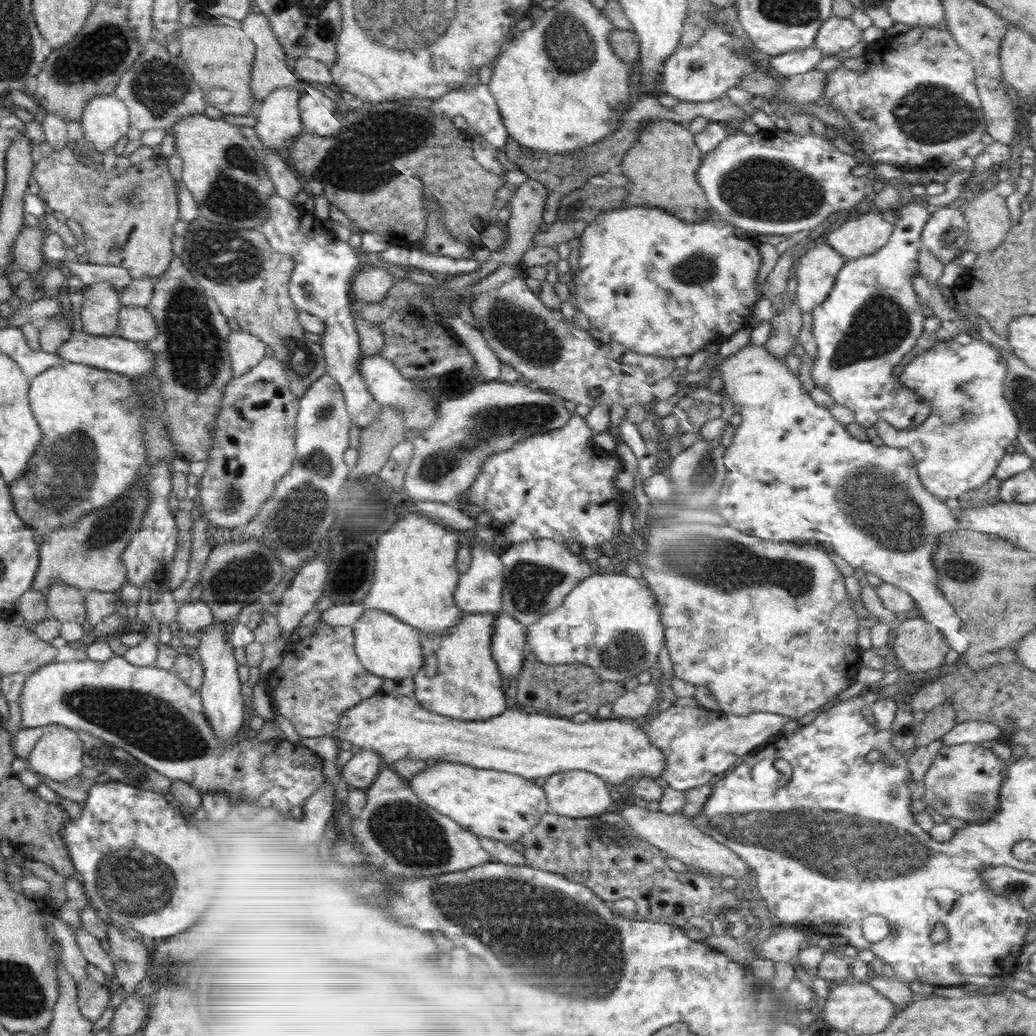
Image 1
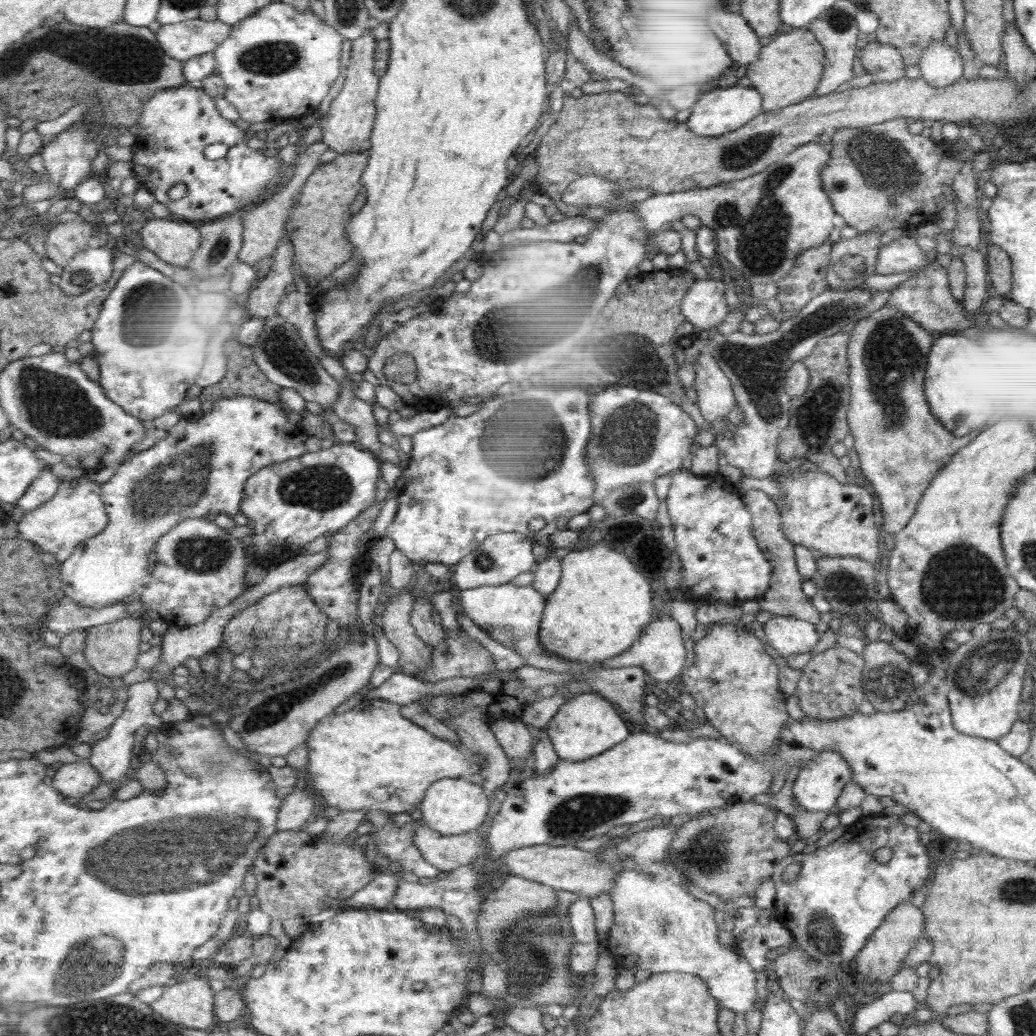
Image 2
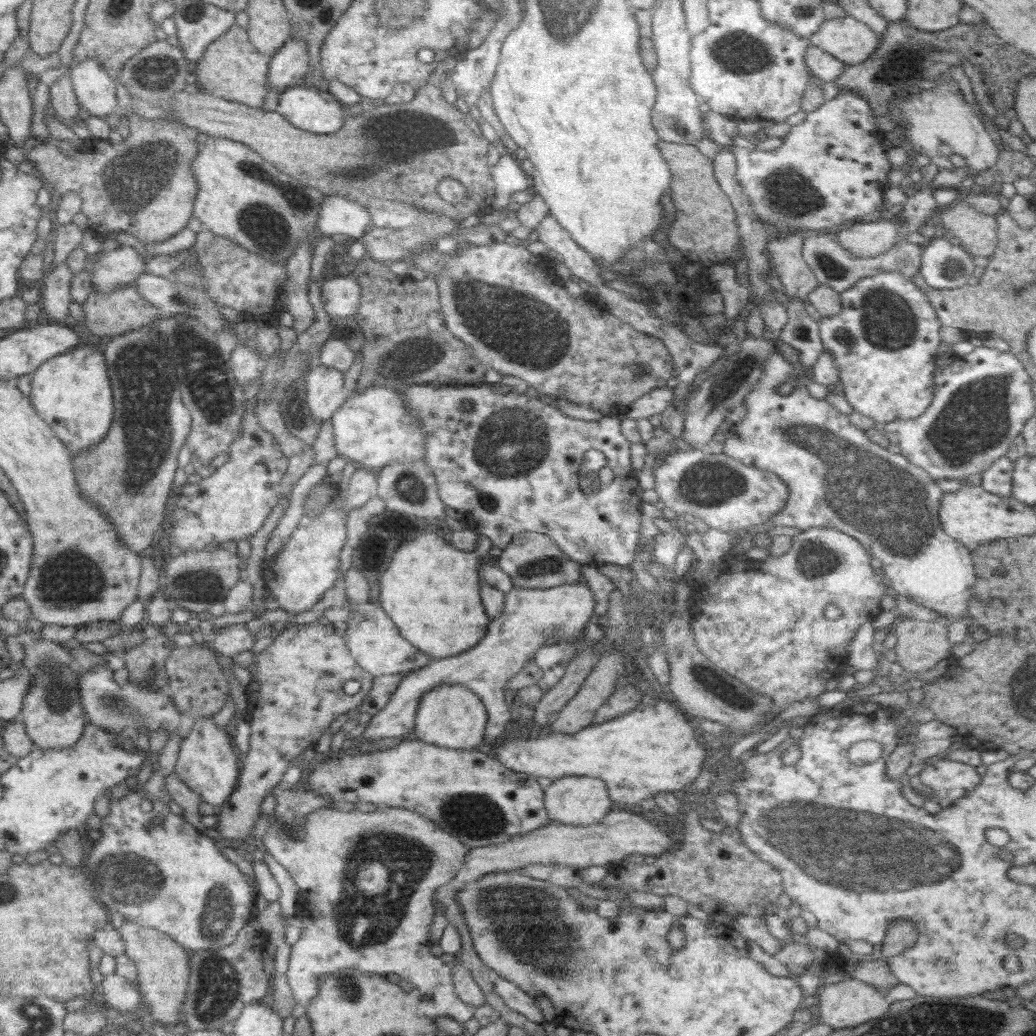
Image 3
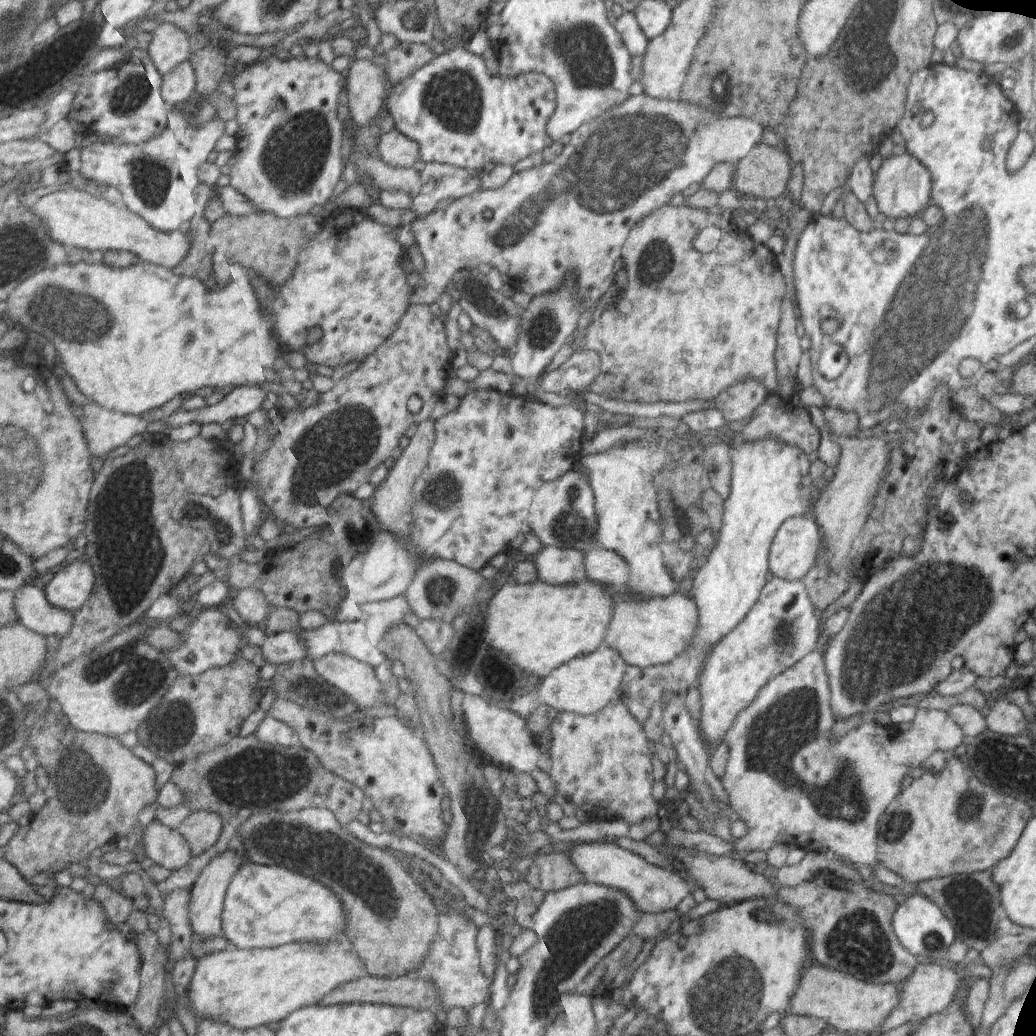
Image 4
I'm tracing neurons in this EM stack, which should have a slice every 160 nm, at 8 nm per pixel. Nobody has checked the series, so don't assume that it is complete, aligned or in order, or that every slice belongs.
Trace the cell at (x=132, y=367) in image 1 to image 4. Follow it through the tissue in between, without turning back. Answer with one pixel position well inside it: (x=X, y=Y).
(x=207, y=897)

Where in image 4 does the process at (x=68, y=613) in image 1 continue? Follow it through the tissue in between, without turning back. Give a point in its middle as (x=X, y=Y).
(x=407, y=990)

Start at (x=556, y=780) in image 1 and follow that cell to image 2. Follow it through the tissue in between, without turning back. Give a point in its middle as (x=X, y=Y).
(x=454, y=806)

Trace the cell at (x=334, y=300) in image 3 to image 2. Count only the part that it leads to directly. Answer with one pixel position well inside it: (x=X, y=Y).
(x=704, y=307)

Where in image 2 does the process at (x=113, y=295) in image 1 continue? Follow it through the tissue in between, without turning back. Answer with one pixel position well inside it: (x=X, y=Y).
(x=904, y=256)

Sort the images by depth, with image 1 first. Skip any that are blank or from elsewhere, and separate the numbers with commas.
1, 4, 3, 2

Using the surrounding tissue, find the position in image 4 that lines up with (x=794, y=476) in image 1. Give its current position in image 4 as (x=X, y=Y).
(x=572, y=232)

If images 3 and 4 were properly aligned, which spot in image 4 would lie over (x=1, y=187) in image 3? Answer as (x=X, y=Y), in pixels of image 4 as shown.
(x=40, y=906)

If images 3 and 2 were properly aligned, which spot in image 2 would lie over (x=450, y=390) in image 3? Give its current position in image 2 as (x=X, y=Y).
(x=585, y=390)

